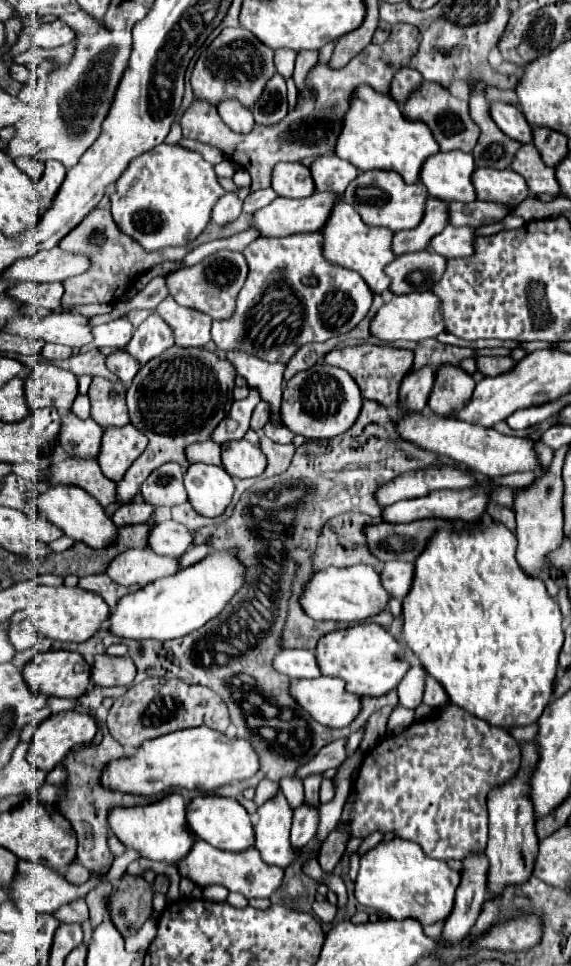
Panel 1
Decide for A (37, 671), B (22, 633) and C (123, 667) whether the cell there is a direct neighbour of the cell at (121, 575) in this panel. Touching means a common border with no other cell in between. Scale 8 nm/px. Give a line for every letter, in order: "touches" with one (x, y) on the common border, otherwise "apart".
A: apart
B: apart
C: apart

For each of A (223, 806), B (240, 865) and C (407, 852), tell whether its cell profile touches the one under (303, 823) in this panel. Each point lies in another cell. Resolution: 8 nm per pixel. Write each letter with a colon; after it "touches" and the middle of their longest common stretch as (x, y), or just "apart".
A: apart
B: apart
C: apart

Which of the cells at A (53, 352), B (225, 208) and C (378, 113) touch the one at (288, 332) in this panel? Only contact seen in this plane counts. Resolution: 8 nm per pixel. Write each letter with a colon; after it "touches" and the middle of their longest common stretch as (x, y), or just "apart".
A: apart
B: apart
C: apart

